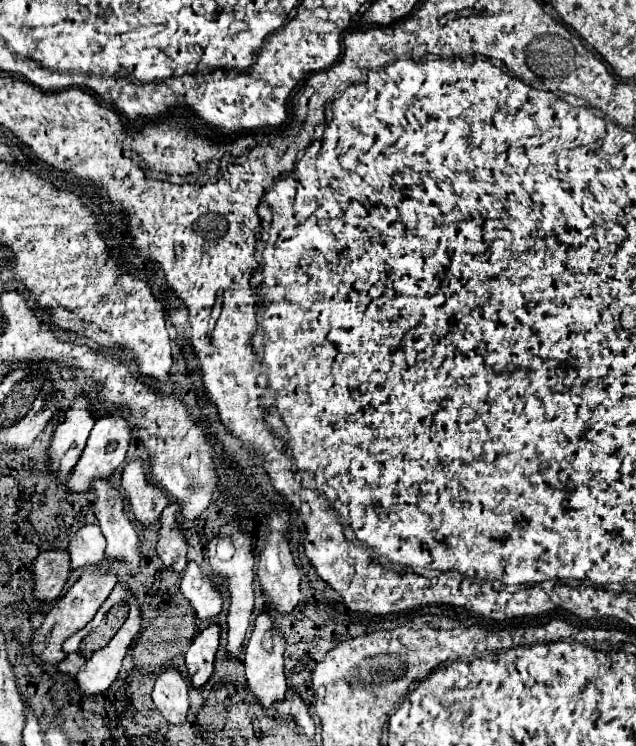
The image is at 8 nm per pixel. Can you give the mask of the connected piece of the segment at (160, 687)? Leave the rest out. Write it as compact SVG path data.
M166 669L158 675L152 691L152 701L168 723L172 725L186 723L188 683L176 669Z

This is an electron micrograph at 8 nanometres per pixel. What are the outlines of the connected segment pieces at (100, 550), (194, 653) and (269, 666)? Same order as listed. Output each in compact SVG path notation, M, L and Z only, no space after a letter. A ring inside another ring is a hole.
M86 525L76 531L76 535L70 541L68 553L72 571L78 567L98 567L104 559L106 539L98 525Z
M210 625L190 645L186 653L186 671L192 687L202 687L210 679L214 671L214 657L218 651L218 643L220 643L220 629L218 625Z
M266 613L258 615L256 619L256 625L254 625L254 631L252 631L252 637L244 649L244 667L246 667L246 679L248 679L248 687L250 691L254 693L254 697L258 699L260 707L268 709L272 707L274 703L282 701L286 691L288 691L288 685L286 685L286 677L284 677L284 637L278 633L276 627L272 627L272 621Z

